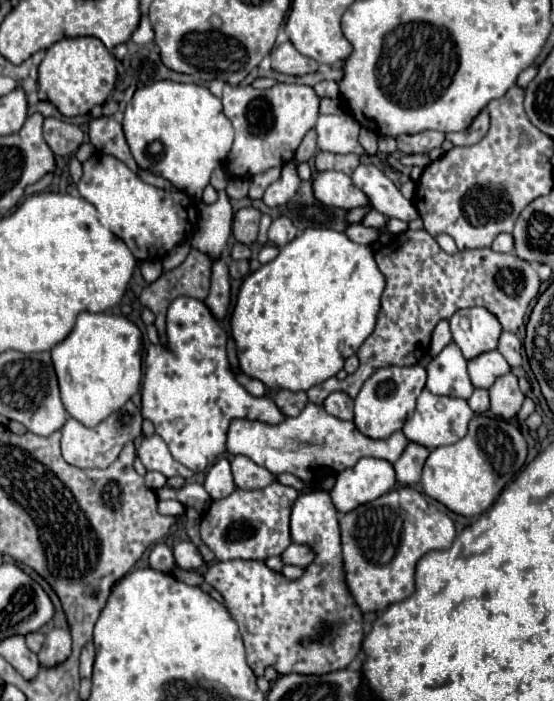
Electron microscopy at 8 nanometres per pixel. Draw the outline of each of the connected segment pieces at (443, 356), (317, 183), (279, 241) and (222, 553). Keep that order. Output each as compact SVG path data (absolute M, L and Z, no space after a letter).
M454 341L446 345L440 351L440 355L436 355L426 365L426 371L428 371L426 387L434 395L450 395L450 397L468 399L474 391L474 385L470 383L470 377L466 371L466 359Z
M322 171L314 179L314 195L320 203L328 207L340 209L354 209L368 205L366 195L354 187L352 179L342 171Z
M288 217L274 219L268 229L268 239L276 247L284 247L286 243L290 243L290 239L294 239L294 235L296 235L296 227Z
M278 481L264 489L240 489L236 487L228 497L212 501L210 509L202 517L200 537L208 545L218 561L228 559L258 559L264 561L282 551L292 543L290 539L290 509L298 497L298 491Z

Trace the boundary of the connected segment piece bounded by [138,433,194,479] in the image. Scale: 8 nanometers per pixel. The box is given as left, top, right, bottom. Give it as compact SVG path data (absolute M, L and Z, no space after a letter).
M156 433L152 437L144 437L142 439L140 449L138 449L138 457L140 457L140 461L144 463L144 467L148 471L158 471L164 477L180 475L184 479L190 479L194 475L190 469L182 467L178 461L172 459L164 439L160 435L156 435Z

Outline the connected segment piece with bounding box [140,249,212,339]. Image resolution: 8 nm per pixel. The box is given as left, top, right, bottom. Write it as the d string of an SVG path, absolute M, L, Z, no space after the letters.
M192 249L182 265L172 271L166 271L158 281L148 285L142 295L142 307L148 307L156 315L156 327L164 339L164 311L178 295L190 295L198 301L208 297L210 289L210 267L212 261L208 255Z

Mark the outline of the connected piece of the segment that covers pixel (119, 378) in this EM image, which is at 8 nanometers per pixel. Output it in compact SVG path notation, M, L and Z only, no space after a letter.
M80 313L72 333L50 351L66 411L86 427L94 427L110 413L118 411L140 389L140 379L142 379L140 349L142 349L142 333L128 317L122 314Z

